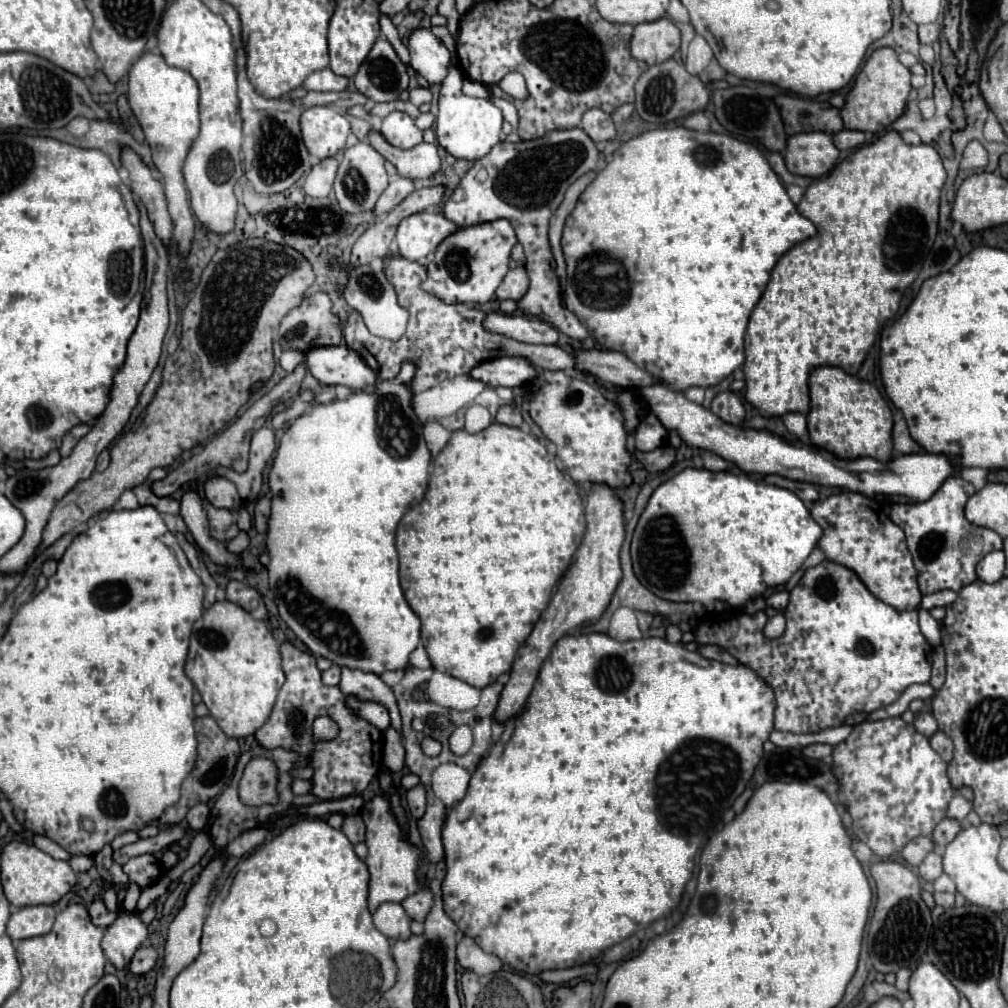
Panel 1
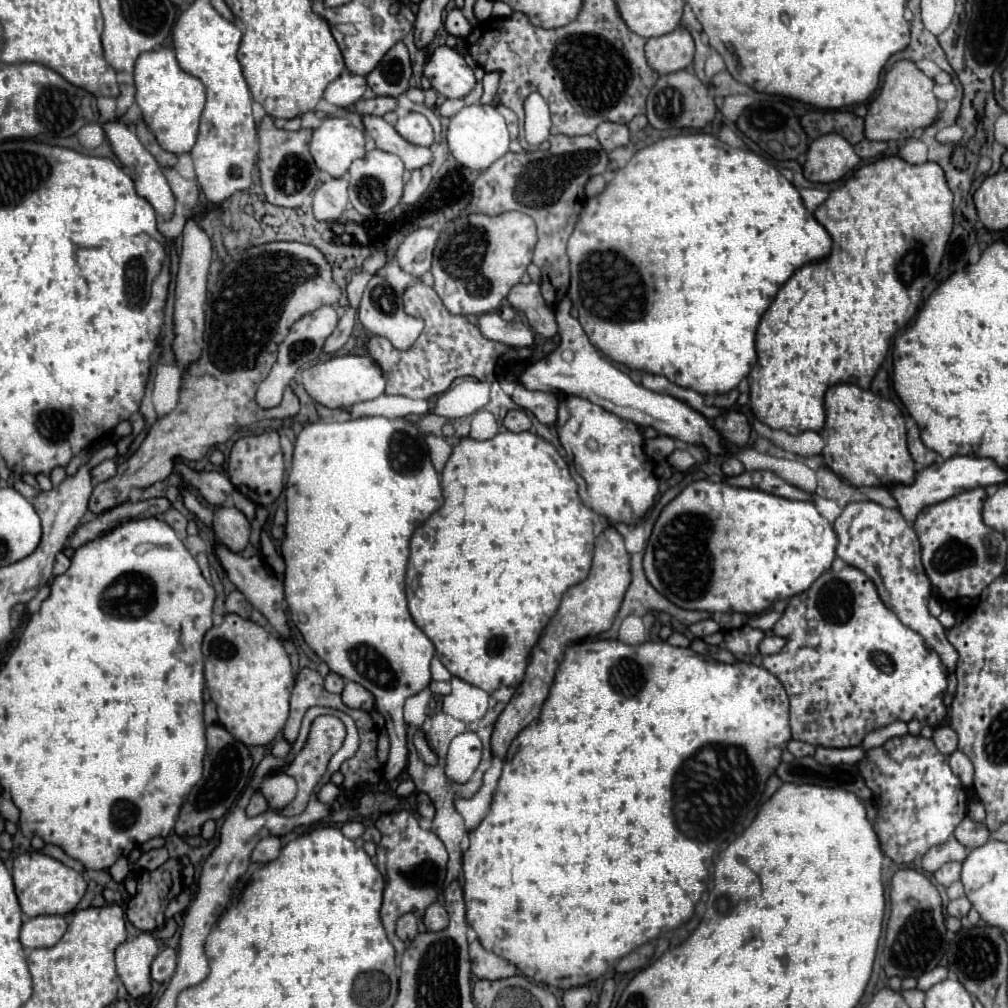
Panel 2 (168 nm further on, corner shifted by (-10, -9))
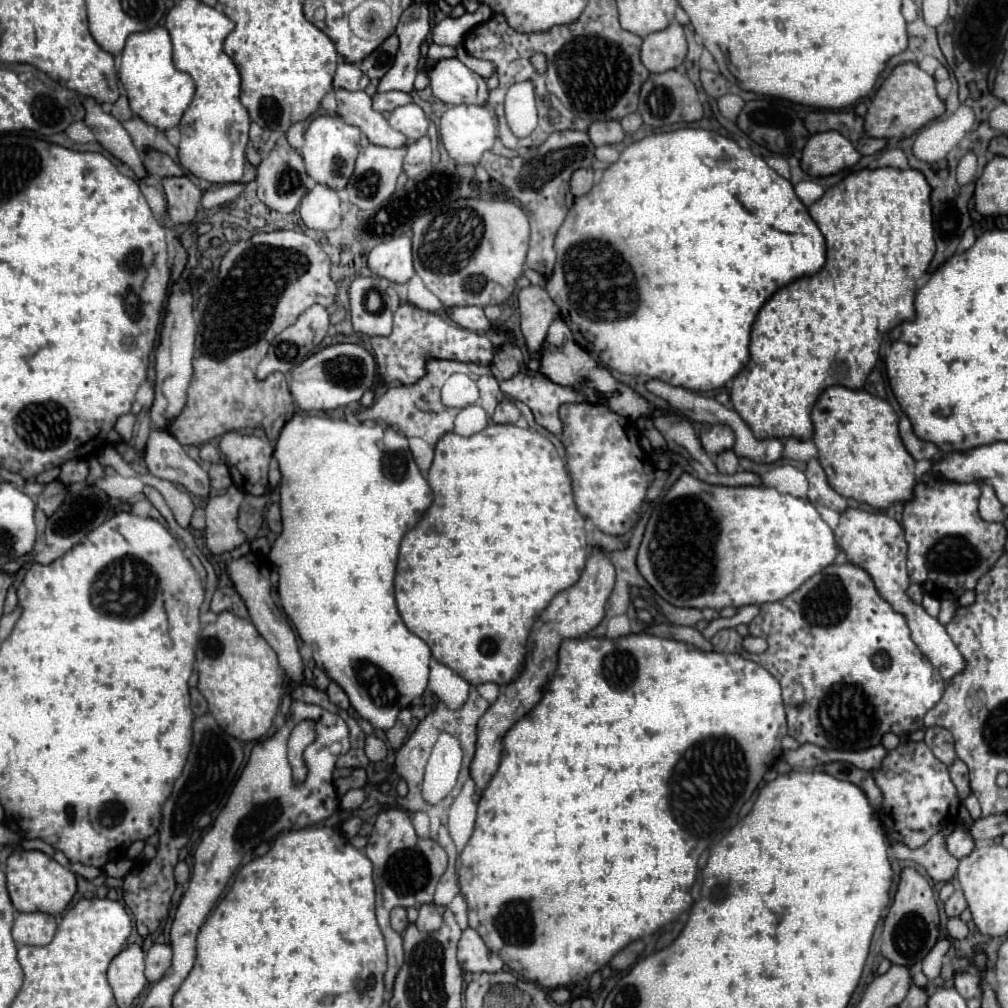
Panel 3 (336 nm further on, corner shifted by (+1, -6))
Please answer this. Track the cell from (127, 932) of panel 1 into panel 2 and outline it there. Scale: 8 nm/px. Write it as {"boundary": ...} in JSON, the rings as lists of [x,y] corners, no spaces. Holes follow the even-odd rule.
{"boundary":[[[140,934],[116,950],[118,976],[132,998],[140,998],[152,990],[150,964],[158,954],[158,944],[152,934]]]}

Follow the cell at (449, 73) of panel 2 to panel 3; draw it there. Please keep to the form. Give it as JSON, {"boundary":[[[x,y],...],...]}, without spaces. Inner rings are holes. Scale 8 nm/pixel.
{"boundary":[[[439,59],[427,75],[431,79],[433,95],[443,103],[483,105],[489,97],[487,83],[459,59]]]}

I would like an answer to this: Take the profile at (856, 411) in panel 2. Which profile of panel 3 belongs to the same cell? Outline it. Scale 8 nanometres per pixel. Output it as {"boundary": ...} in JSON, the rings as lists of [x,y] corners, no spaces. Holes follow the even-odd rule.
{"boundary":[[[841,385],[829,387],[821,393],[817,403],[813,405],[813,443],[819,449],[819,463],[825,469],[829,485],[843,497],[851,497],[855,501],[867,503],[875,509],[887,509],[893,501],[907,501],[913,495],[915,485],[915,461],[903,447],[897,431],[897,413],[893,407],[867,391],[853,391]]]}

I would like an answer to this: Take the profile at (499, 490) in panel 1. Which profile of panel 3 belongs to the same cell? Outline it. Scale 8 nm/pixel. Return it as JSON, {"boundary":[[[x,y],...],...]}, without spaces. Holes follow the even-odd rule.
{"boundary":[[[489,425],[481,433],[475,433],[471,437],[461,437],[457,433],[445,433],[445,437],[435,447],[435,459],[429,469],[427,481],[433,489],[433,505],[427,509],[427,513],[421,517],[421,521],[405,533],[401,551],[399,551],[399,563],[397,563],[397,575],[395,575],[395,597],[397,607],[401,613],[401,619],[405,621],[405,627],[419,635],[429,647],[433,659],[453,669],[457,675],[461,675],[471,685],[483,685],[483,683],[511,683],[525,661],[525,643],[529,637],[529,631],[535,623],[535,619],[541,615],[541,611],[549,605],[549,601],[569,585],[577,581],[585,567],[587,559],[587,537],[585,537],[585,519],[577,511],[573,503],[573,491],[571,491],[571,479],[567,475],[565,463],[559,457],[553,443],[543,437],[537,431],[521,429],[517,425]]]}

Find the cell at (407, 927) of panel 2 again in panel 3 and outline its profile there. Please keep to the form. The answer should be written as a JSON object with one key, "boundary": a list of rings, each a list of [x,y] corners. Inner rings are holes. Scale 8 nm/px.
{"boundary":[[[403,907],[393,909],[393,913],[391,913],[391,927],[393,927],[397,933],[403,933],[407,925],[409,925],[409,923],[407,923],[407,913],[405,913],[405,909],[403,909]]]}

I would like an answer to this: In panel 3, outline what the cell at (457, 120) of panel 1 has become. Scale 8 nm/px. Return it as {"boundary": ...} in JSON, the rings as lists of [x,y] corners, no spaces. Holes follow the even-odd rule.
{"boundary":[[[455,105],[449,107],[439,123],[439,133],[441,133],[441,141],[443,147],[447,149],[449,157],[461,165],[475,165],[477,171],[481,171],[479,167],[479,159],[485,151],[491,151],[495,139],[497,139],[497,127],[493,125],[491,113],[487,107],[483,105]]]}

